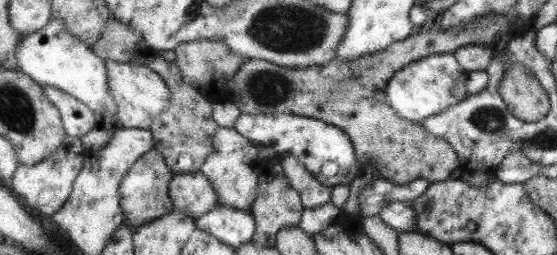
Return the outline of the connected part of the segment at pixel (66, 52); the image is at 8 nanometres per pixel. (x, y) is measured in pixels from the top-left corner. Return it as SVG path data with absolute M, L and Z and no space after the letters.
M53 17L48 25L36 33L23 35L17 45L19 69L29 75L42 88L64 90L92 110L96 128L113 133L122 127L117 120L117 103L110 93L105 61L93 49L63 28L61 19Z

